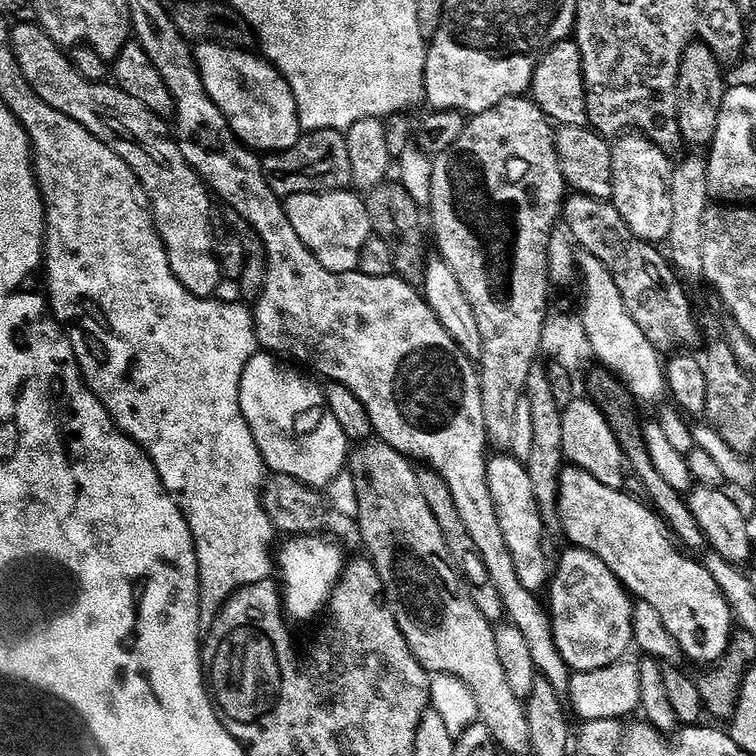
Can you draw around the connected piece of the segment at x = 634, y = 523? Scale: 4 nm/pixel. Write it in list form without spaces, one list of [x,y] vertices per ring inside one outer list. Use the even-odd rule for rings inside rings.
[[[570,466],[566,469],[560,476],[558,510],[569,543],[575,549],[590,551],[600,558],[635,599],[655,608],[688,660],[712,664],[722,659],[732,638],[734,615],[724,592],[705,565],[686,558],[674,546],[675,541],[666,529],[665,521],[647,503],[644,505],[628,496],[623,489],[602,484],[580,468]]]

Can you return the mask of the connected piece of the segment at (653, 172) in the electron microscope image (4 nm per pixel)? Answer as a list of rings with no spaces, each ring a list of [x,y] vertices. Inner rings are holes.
[[[629,134],[617,139],[612,149],[613,154],[613,170],[614,170],[614,196],[612,203],[616,207],[617,211],[623,216],[626,223],[629,224],[630,228],[633,230],[633,233],[636,237],[653,244],[662,244],[665,243],[671,234],[671,230],[674,226],[674,222],[678,219],[678,200],[676,202],[674,198],[674,180],[678,174],[674,172],[674,166],[670,159],[671,155],[659,148],[649,137],[640,135],[640,134]]]

